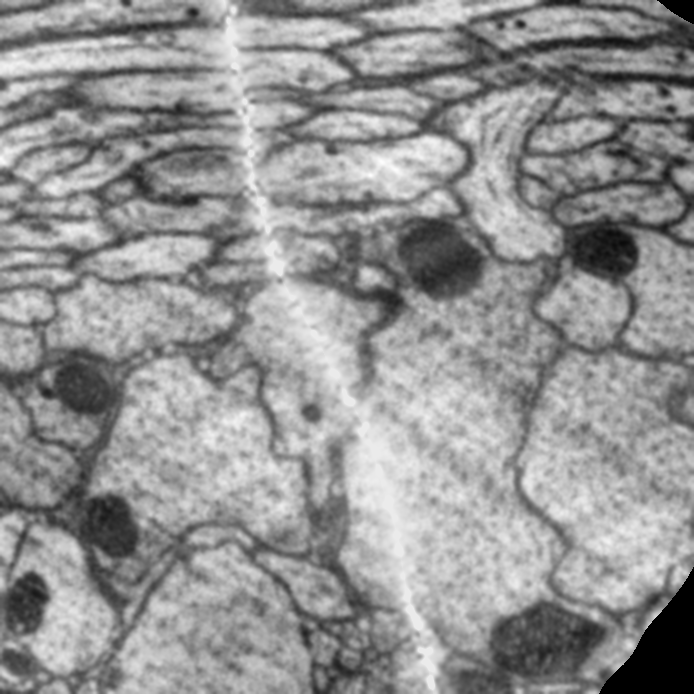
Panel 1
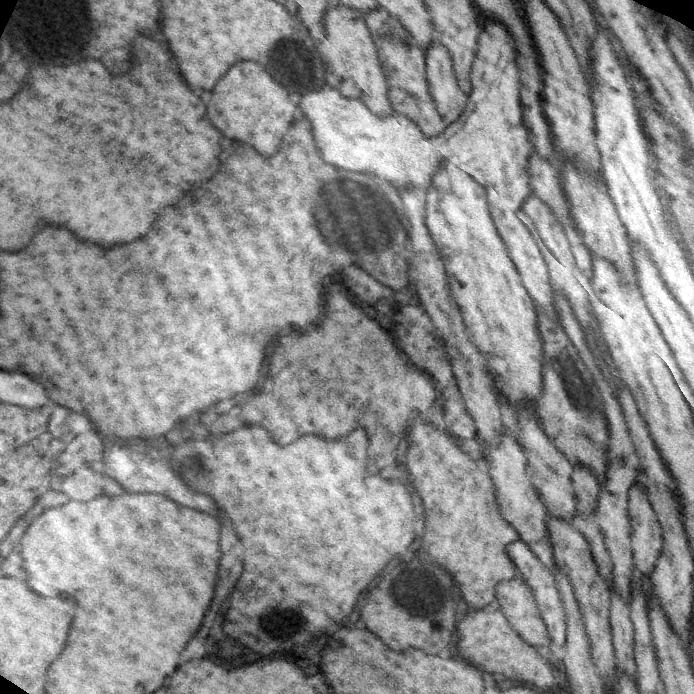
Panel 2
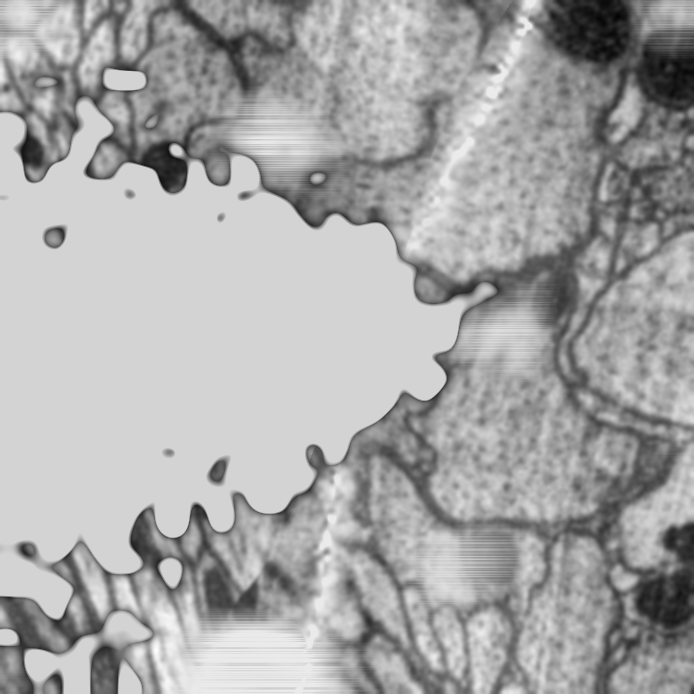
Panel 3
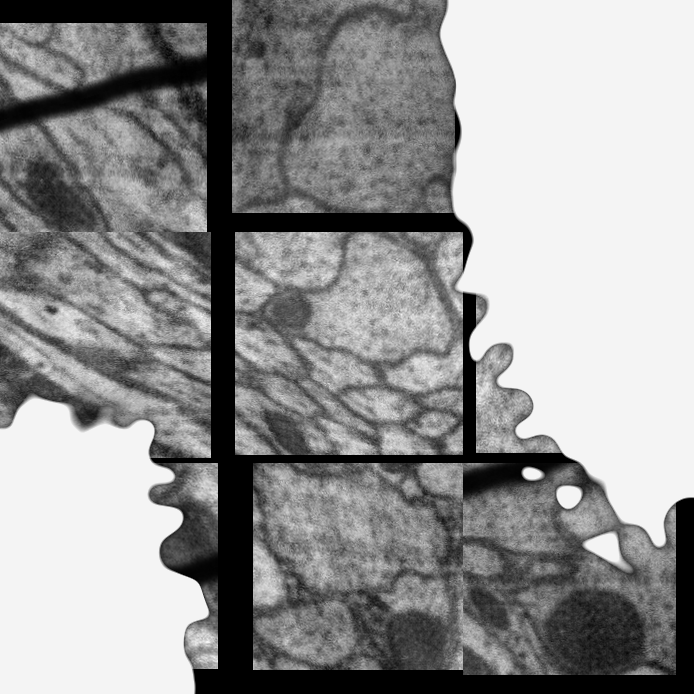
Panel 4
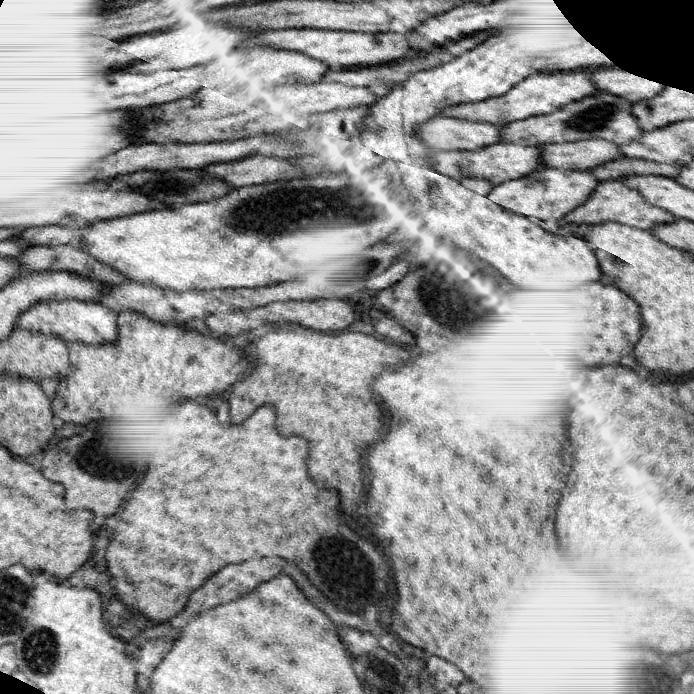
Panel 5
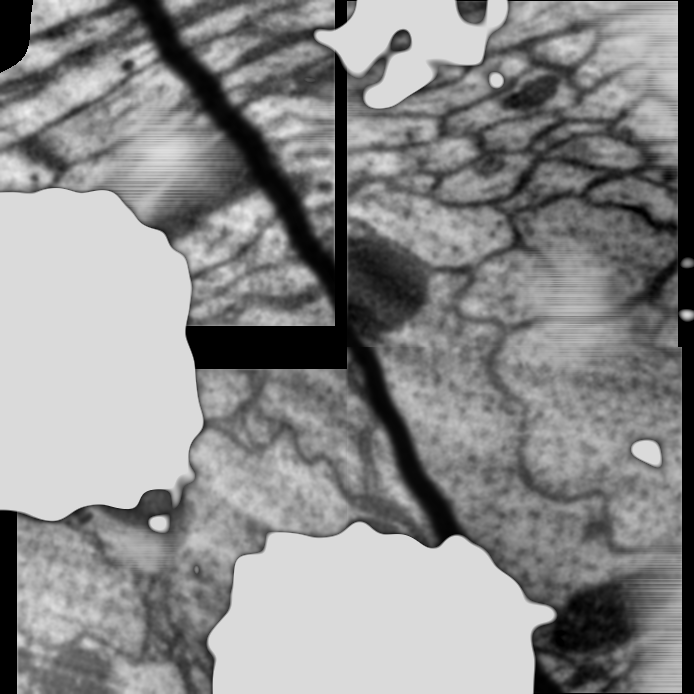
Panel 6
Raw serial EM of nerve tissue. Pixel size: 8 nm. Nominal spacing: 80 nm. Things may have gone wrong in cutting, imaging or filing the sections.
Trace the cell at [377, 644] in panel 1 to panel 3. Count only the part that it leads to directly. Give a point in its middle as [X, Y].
[613, 181]

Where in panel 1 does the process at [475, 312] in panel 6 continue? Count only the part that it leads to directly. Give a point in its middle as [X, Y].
[591, 310]

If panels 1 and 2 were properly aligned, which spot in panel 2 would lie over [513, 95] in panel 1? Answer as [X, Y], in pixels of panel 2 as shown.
[502, 105]

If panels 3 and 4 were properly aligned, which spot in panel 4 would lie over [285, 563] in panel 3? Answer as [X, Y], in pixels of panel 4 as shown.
[92, 160]

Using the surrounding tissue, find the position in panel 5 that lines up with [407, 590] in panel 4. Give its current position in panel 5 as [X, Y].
[82, 488]

